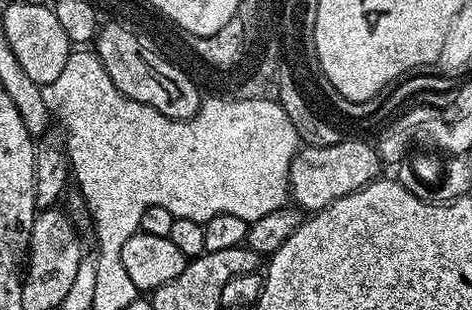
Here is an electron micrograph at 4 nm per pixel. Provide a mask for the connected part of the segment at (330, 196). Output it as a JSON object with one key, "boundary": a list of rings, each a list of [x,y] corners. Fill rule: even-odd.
{"boundary":[[[342,138],[335,146],[305,146],[291,162],[289,171],[289,191],[291,200],[296,207],[319,212],[331,206],[339,198],[347,194],[355,194],[363,186],[382,175],[383,161],[376,147],[365,140],[349,140]],[[309,208],[309,209],[308,209]]]}

